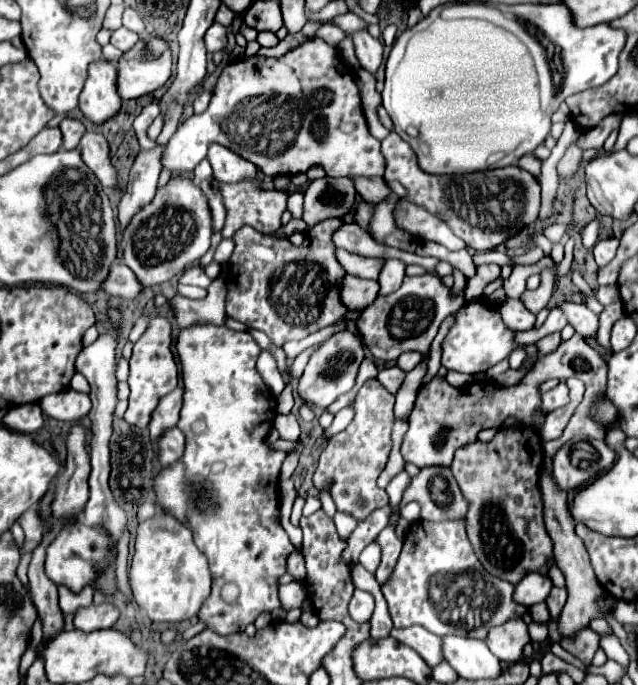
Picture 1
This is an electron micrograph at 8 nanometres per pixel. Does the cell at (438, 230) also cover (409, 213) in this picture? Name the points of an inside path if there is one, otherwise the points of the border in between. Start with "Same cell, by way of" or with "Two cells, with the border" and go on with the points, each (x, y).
Same cell, by way of (425, 227)

